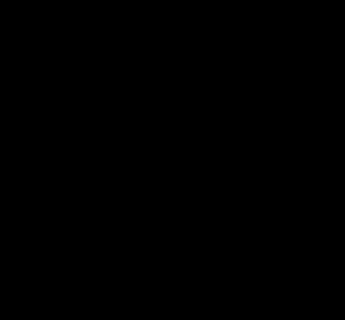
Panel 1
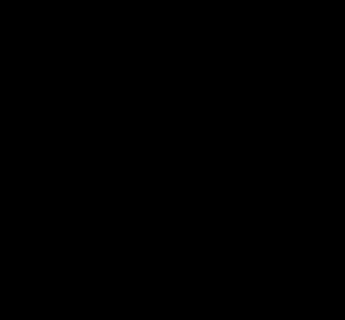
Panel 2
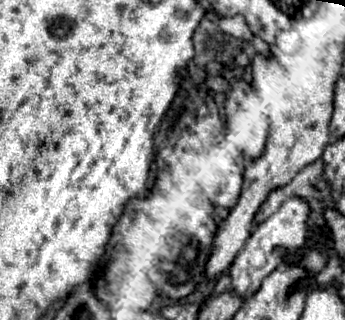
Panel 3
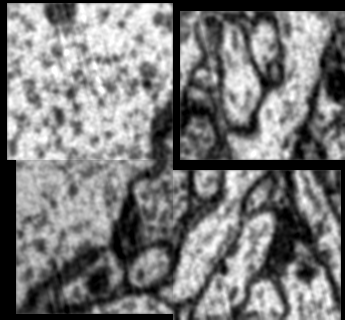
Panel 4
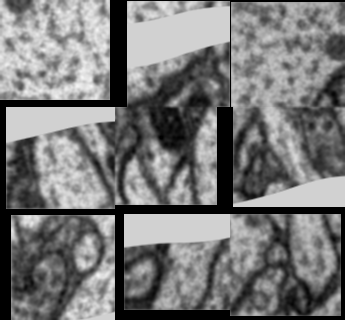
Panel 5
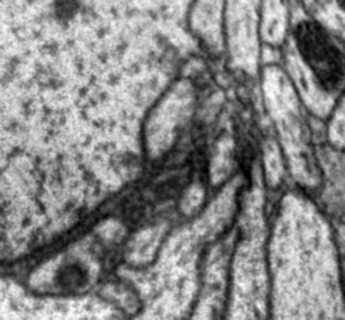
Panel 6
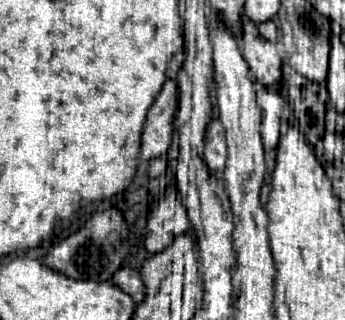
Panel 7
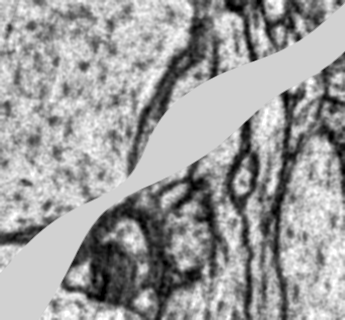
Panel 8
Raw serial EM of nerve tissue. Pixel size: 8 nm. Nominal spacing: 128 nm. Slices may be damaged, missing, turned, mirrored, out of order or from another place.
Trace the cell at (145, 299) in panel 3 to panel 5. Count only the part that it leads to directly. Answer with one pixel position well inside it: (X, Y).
(139, 281)

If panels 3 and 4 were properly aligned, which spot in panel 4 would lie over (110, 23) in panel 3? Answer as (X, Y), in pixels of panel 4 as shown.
(107, 8)

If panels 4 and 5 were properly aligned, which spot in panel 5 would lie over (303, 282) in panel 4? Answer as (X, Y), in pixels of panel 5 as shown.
(68, 184)

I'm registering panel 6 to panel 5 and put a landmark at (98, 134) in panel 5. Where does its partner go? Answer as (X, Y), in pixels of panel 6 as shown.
(341, 240)

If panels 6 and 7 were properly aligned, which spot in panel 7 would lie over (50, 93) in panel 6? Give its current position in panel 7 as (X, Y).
(43, 89)

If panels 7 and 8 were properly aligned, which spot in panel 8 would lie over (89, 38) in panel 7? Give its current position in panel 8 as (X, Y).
(89, 30)

